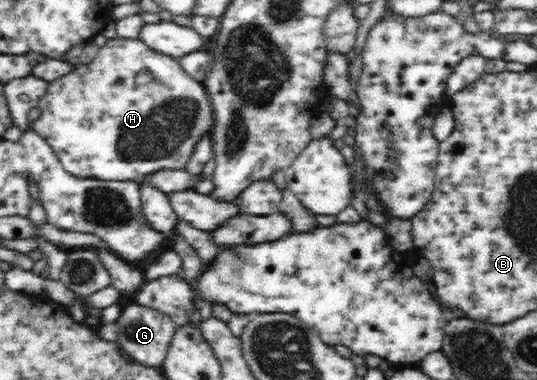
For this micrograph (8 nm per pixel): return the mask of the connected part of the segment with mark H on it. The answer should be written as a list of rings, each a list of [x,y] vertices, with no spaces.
[[[112,38],[87,65],[80,64],[48,84],[46,93],[39,99],[40,115],[32,120],[31,130],[38,134],[51,148],[62,167],[72,176],[78,178],[96,178],[104,181],[135,181],[138,182],[149,174],[161,169],[182,169],[192,153],[197,138],[204,132],[210,133],[213,126],[213,111],[207,89],[202,82],[194,81],[180,65],[177,58],[160,53],[146,45],[142,38]]]

